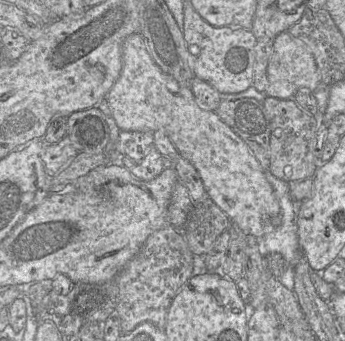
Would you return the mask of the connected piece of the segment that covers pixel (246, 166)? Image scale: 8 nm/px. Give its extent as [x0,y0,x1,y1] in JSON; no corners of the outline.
[105,32,281,239]

